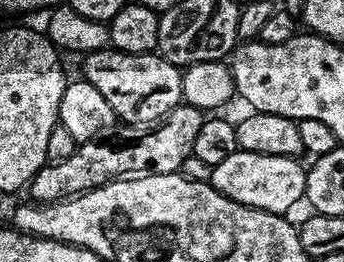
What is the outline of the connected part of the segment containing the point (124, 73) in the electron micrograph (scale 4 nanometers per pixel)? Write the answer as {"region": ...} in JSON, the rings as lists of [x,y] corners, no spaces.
{"region":[[[106,48],[96,50],[90,54],[84,55],[81,66],[80,77],[91,84],[91,88],[96,88],[111,104],[114,115],[125,124],[148,124],[157,122],[167,112],[171,112],[183,102],[183,73],[182,67],[171,64],[166,58],[154,52],[152,54],[125,54],[121,50]]]}

